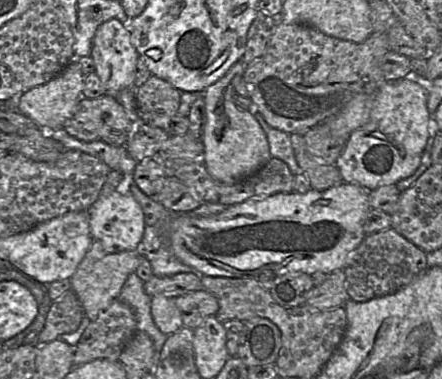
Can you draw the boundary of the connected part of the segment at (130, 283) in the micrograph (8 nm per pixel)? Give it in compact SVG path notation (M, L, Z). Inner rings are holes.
M136 272L130 274L117 299L133 309L137 330L147 333L153 341L156 352L160 353L168 336L159 330L152 318L152 297L145 292L144 283Z

